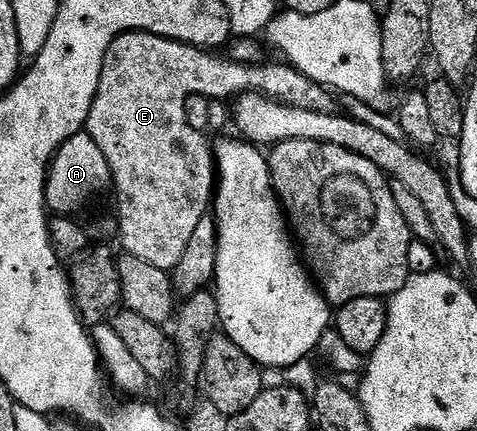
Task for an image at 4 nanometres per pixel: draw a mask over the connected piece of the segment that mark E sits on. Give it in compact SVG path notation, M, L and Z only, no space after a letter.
M123 32L121 36L117 36L115 40L107 45L104 61L102 62L102 74L98 82L98 94L94 98L94 106L90 106L86 131L98 144L99 149L102 150L102 154L105 155L109 163L109 170L112 172L112 184L114 185L114 191L116 190L116 208L120 211L120 216L118 215L118 240L124 243L122 248L125 253L140 258L145 262L150 262L159 270L171 273L172 269L178 266L178 262L182 262L182 254L186 251L186 246L189 244L191 236L194 235L198 222L202 222L202 218L209 215L210 205L214 200L214 189L218 183L218 173L214 163L214 148L210 140L208 144L207 139L209 137L205 133L194 130L187 122L186 100L188 96L204 95L209 98L229 96L229 98L232 98L246 86L249 92L261 92L263 96L269 96L271 100L289 104L298 110L314 110L318 114L337 114L338 100L332 89L324 88L318 82L306 78L306 74L302 74L287 62L279 63L269 64L269 62L264 62L259 66L236 64L235 61L225 58L223 55L220 57L220 54L213 54L211 51L196 48L192 44L180 44L177 40L167 40L161 36L155 36L153 32Z

